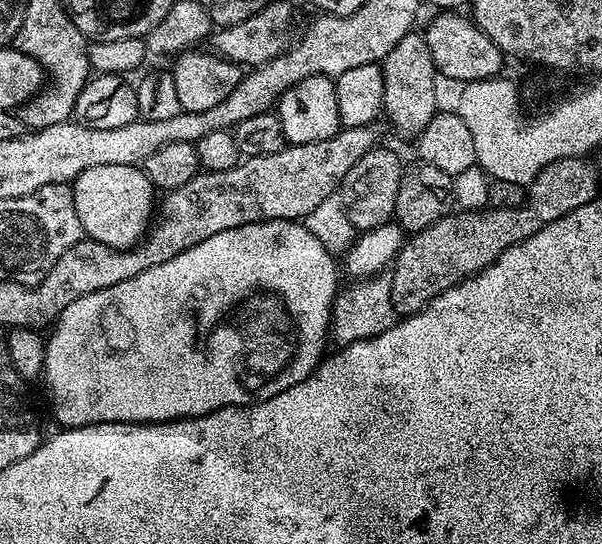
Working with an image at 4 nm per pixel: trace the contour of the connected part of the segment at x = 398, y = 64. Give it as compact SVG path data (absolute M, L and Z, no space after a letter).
M410 32L407 36L403 36L403 40L399 40L399 44L391 48L391 52L387 52L380 67L383 72L384 117L386 119L389 117L389 122L399 137L415 140L439 112L437 106L439 75L433 67L424 33Z

